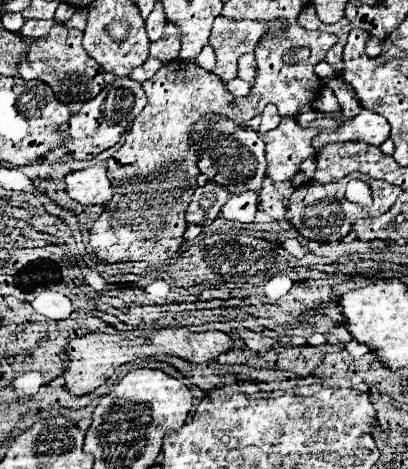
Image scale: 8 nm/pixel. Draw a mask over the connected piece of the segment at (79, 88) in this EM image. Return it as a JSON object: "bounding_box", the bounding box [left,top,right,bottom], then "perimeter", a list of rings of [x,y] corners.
{"bounding_box":[18,26,104,102],"perimeter":[[[52,26],[38,42],[32,42],[28,46],[26,58],[18,64],[18,76],[24,80],[42,80],[46,82],[56,98],[60,102],[86,102],[92,100],[94,96],[100,94],[104,88],[104,70],[102,66],[88,56],[88,52],[82,48],[82,32],[76,28],[66,28],[66,26]]]}

